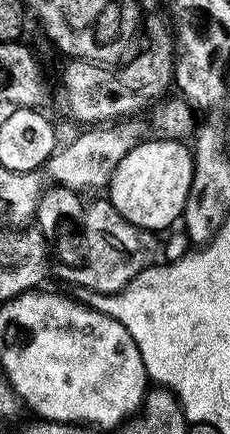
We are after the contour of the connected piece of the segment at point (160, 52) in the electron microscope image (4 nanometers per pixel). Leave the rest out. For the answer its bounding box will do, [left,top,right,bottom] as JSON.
[62,16,174,126]

